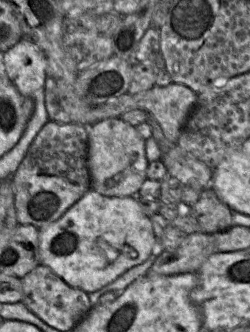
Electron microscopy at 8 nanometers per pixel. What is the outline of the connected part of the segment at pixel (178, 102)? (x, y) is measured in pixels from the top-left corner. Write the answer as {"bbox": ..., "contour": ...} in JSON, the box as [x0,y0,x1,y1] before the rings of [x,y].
{"bbox":[90,82,197,144],"contour":[[[175,82],[166,86],[155,85],[151,89],[138,94],[131,95],[127,92],[104,104],[97,105],[90,113],[90,123],[94,124],[95,122],[106,118],[120,117],[122,113],[128,110],[139,108],[145,110],[149,117],[154,118],[161,126],[166,138],[170,142],[176,144],[196,101],[197,93],[184,85]]]}

